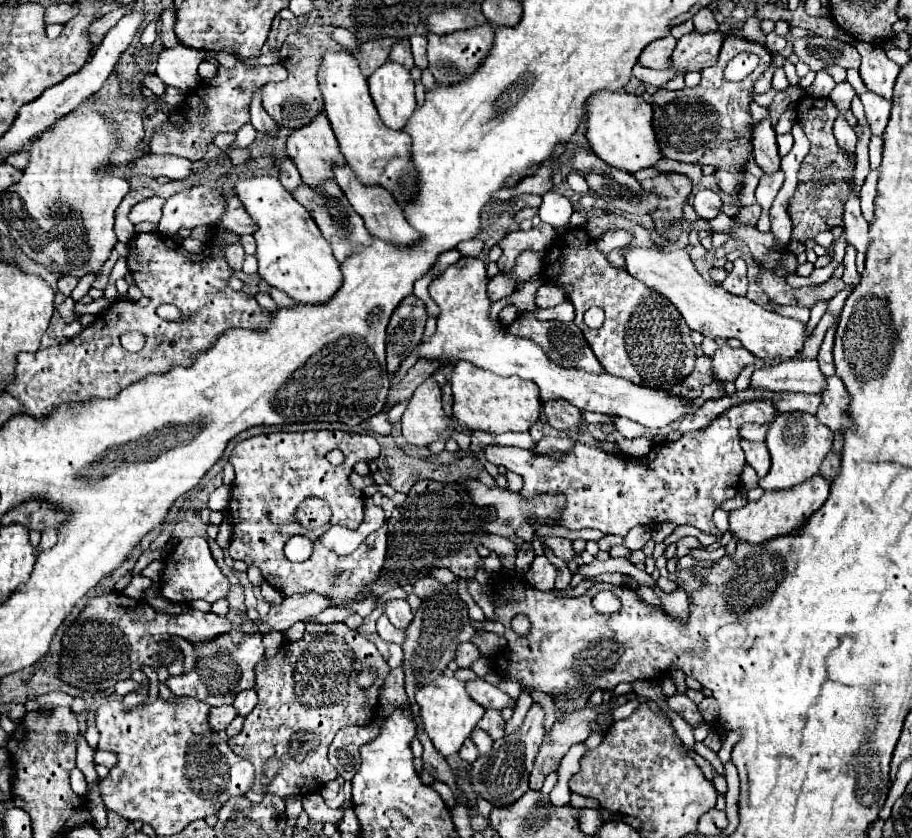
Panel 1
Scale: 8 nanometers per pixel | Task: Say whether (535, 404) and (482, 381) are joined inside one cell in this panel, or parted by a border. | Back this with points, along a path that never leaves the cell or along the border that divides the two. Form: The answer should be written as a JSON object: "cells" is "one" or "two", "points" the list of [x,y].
{"cells":"one","points":[[530,405]]}

